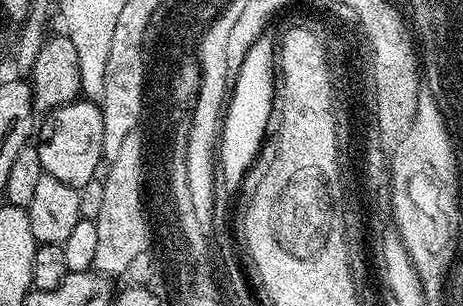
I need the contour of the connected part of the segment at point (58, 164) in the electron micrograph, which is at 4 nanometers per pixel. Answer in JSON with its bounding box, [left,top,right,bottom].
[36,97,105,188]

